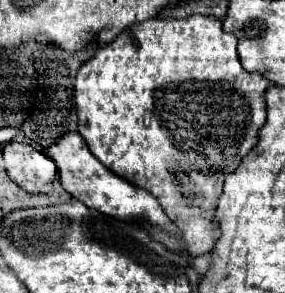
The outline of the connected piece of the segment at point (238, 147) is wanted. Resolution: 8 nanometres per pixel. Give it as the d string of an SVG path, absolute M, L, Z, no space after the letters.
M187 16L187 18L149 18L145 22L137 22L133 26L129 26L125 32L121 32L111 44L107 44L105 48L101 48L93 60L87 60L75 78L75 104L78 116L78 132L85 138L89 150L93 152L93 156L107 166L111 172L115 172L117 176L121 176L123 180L129 180L129 184L147 190L149 194L153 194L161 208L165 210L165 214L169 216L169 220L179 228L181 234L171 234L171 232L163 232L163 230L147 230L149 236L157 242L161 242L167 250L173 250L177 254L181 252L189 252L189 256L201 256L213 250L219 230L213 222L213 214L217 208L217 200L223 192L223 180L225 174L233 172L241 160L249 154L251 148L257 146L257 132L259 128L265 124L265 102L263 102L263 94L267 90L269 82L263 76L257 74L249 74L243 70L239 56L237 56L237 38L233 34L223 32L221 22L211 18L211 16Z

